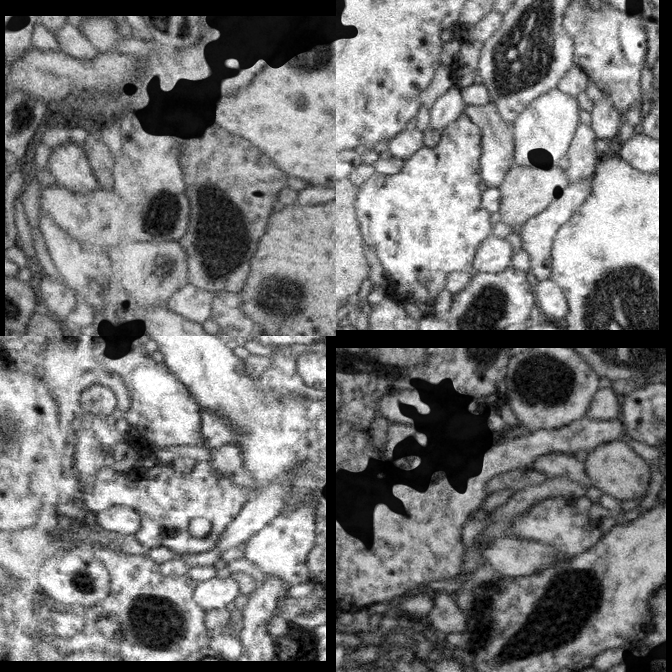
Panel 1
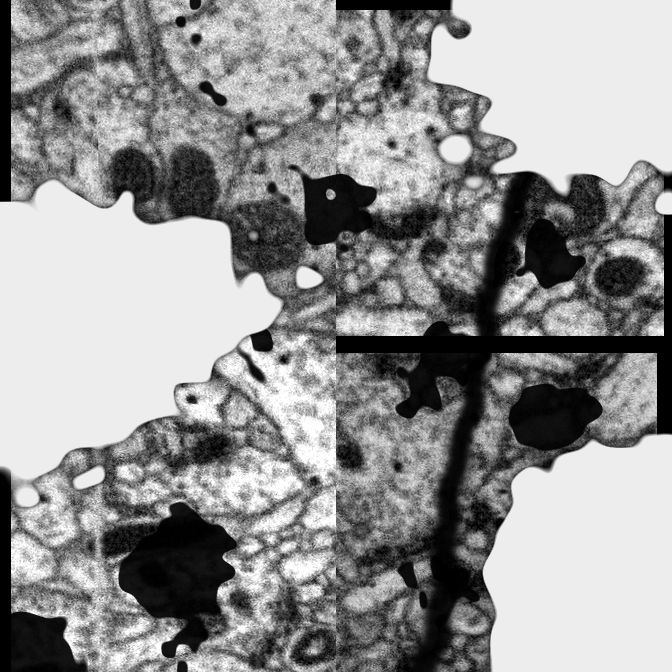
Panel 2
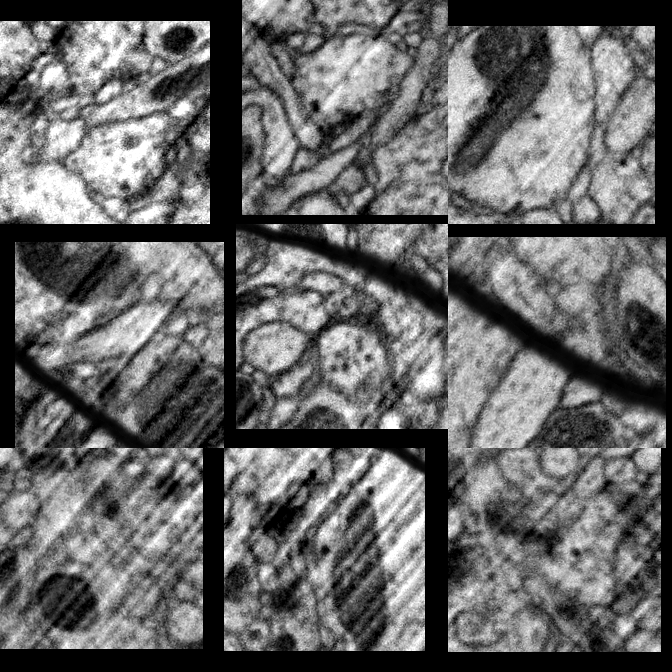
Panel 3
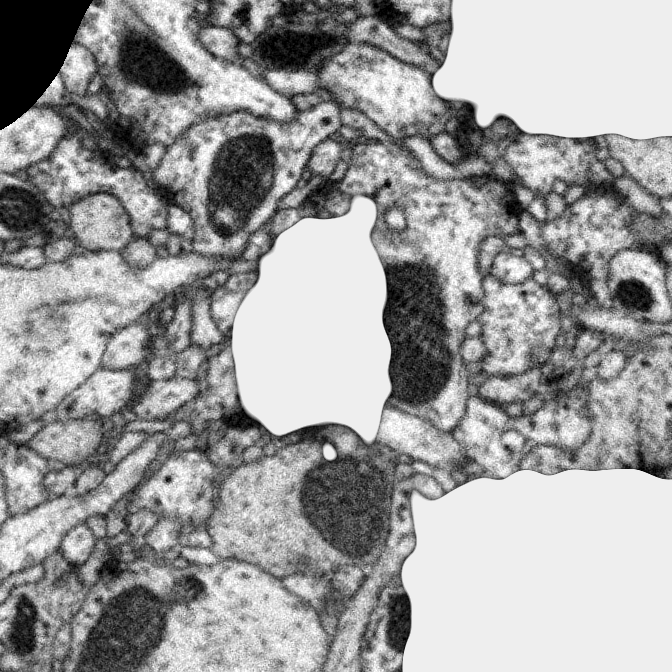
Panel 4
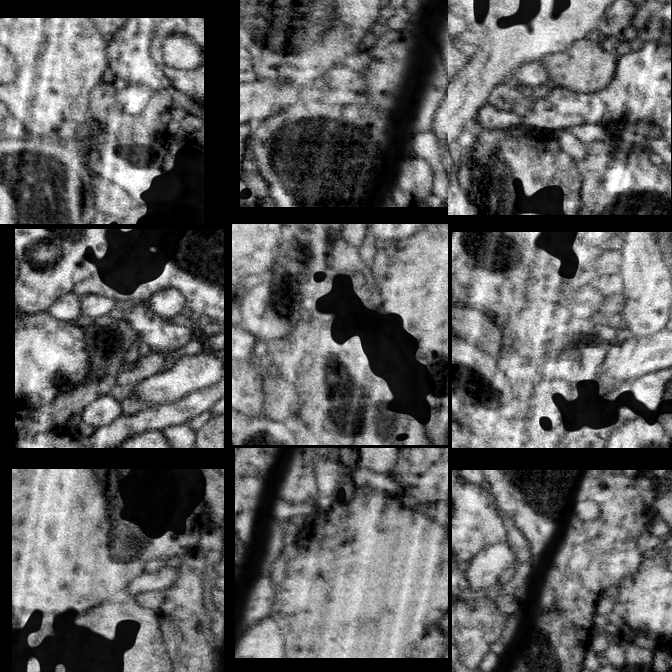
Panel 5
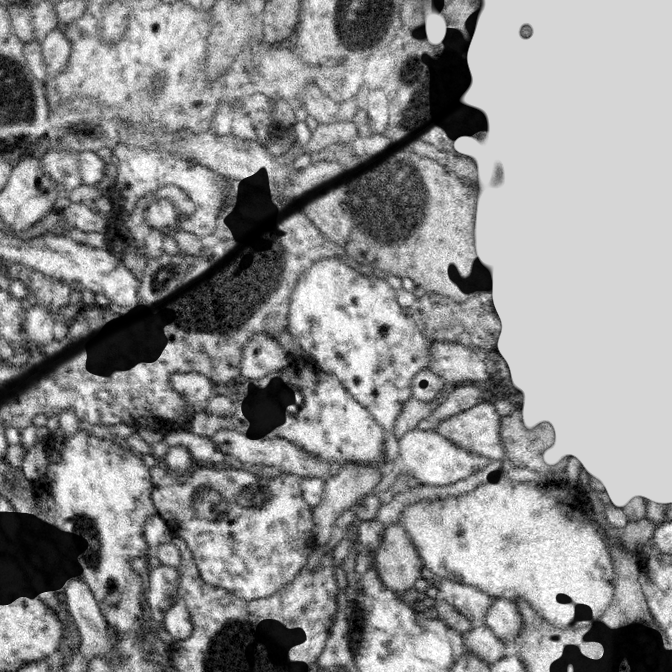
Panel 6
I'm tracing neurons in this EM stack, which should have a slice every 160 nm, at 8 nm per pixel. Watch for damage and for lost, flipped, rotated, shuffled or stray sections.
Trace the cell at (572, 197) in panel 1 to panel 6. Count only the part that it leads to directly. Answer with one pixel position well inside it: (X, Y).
(475, 433)

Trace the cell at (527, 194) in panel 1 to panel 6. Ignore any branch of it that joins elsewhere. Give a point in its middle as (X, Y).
(532, 438)

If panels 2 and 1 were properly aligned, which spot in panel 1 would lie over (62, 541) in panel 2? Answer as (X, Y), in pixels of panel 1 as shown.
(6, 530)

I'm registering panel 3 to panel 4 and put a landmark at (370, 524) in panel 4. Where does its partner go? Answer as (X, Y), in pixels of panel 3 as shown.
(216, 402)

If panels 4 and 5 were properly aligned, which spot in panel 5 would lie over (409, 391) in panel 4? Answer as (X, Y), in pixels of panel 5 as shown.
(300, 134)

